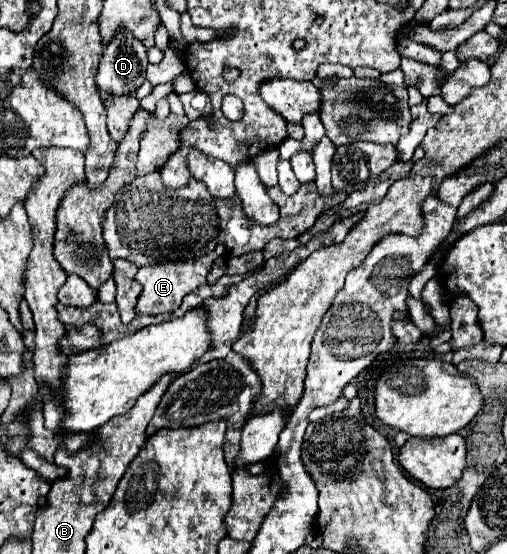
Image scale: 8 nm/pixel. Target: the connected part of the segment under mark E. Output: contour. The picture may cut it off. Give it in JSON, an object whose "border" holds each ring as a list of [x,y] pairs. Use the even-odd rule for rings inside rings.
{"border":[[[221,244],[217,245],[215,250],[207,255],[199,258],[188,260],[169,260],[169,262],[161,262],[161,264],[153,264],[153,266],[141,266],[137,272],[137,278],[143,286],[143,292],[139,296],[139,304],[137,304],[137,314],[165,314],[165,312],[175,312],[181,304],[181,300],[197,290],[199,286],[205,284],[205,274],[197,272],[197,268],[201,264],[213,264],[218,256],[225,253],[225,247]]]}

